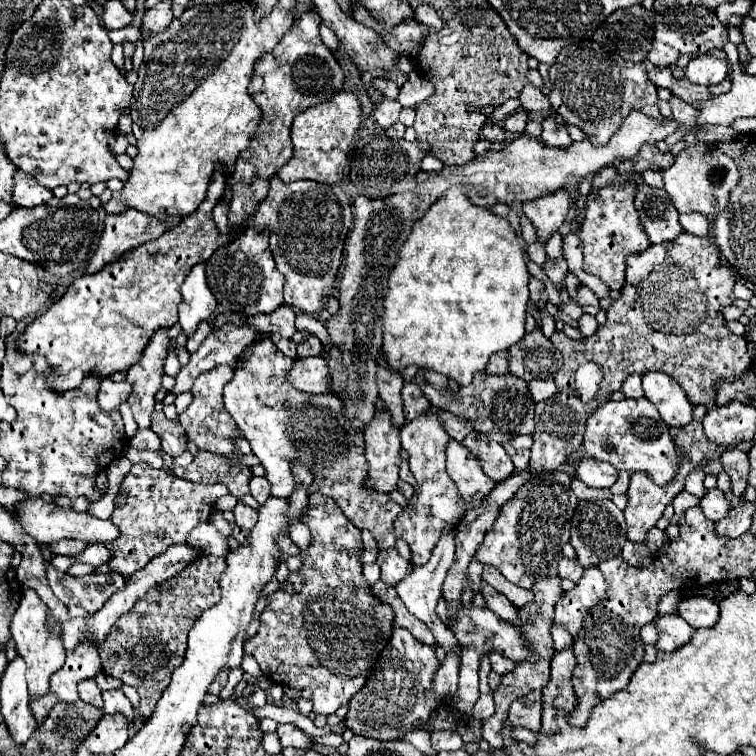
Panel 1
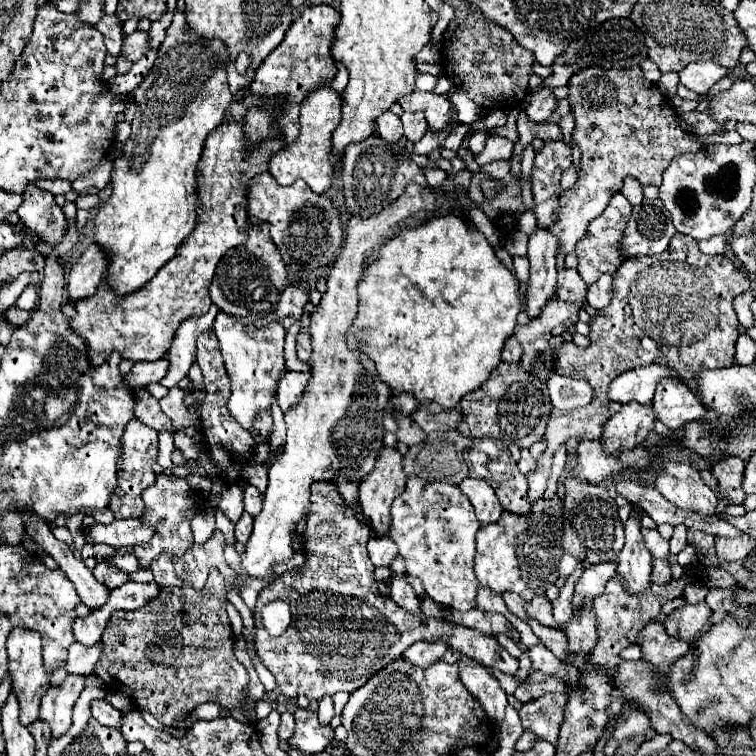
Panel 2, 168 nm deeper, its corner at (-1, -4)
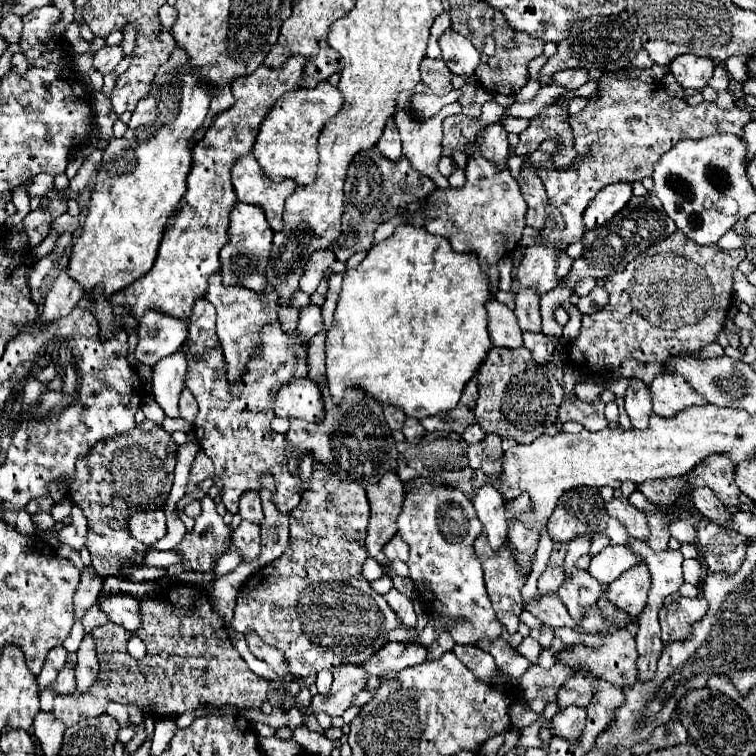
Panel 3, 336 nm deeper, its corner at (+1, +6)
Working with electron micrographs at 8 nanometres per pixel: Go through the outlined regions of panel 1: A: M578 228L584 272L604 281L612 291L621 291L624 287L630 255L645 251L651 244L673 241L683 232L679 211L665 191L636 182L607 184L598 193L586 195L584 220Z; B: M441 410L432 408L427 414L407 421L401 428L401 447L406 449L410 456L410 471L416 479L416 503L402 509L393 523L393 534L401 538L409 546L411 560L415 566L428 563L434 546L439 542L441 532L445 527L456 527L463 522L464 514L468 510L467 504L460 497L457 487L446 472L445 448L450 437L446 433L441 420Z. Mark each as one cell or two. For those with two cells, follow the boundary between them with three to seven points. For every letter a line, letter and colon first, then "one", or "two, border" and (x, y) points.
A: two, border (638, 185), (636, 187), (634, 206), (639, 216), (640, 224), (651, 243)
B: one

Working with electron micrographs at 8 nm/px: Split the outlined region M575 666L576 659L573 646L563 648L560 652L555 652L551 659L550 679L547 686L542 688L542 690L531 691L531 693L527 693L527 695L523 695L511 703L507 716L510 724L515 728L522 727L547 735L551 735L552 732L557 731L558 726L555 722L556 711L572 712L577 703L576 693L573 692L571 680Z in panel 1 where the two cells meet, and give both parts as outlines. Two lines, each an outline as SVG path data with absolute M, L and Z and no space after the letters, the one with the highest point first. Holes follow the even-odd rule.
M573 646L555 652L551 659L550 679L543 691L543 715L539 733L551 735L557 731L555 722L557 710L572 712L576 706L576 693L573 692L572 674L576 666Z
M535 690L511 703L507 720L515 728L526 728L530 731L541 730L543 715L543 691Z

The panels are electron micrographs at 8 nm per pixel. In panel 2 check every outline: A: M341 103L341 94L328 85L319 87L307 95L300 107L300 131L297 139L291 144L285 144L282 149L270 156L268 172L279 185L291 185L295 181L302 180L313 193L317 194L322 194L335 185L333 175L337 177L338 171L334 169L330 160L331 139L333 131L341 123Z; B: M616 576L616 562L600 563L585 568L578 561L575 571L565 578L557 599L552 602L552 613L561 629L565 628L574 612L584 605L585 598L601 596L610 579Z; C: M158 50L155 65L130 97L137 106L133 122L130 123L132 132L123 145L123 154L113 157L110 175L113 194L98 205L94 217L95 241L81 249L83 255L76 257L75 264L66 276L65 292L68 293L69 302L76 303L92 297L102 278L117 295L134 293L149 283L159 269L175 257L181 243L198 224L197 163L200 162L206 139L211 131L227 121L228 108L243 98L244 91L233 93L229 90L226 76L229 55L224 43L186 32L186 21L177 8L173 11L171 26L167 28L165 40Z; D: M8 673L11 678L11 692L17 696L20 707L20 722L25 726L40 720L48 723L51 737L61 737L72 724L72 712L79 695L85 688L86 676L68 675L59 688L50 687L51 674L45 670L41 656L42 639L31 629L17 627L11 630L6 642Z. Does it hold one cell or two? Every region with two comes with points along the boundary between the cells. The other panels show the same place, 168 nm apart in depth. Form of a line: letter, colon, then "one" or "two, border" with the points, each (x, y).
A: one
B: two, border (586, 568), (573, 585), (571, 597), (573, 612)
C: two, border (94, 241), (107, 261), (106, 269), (103, 273), (104, 277)
D: two, border (50, 687), (42, 696), (38, 714), (39, 719)

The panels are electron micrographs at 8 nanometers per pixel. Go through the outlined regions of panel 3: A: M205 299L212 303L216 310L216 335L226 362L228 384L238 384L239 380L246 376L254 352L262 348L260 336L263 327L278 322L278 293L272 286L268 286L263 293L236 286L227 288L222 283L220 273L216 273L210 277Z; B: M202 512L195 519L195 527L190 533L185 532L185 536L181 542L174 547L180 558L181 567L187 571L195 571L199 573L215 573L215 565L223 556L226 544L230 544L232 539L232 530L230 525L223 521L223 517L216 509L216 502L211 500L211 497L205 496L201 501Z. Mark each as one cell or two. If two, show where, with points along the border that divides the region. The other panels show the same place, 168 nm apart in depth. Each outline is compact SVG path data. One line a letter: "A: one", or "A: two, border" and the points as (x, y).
A: one
B: one

